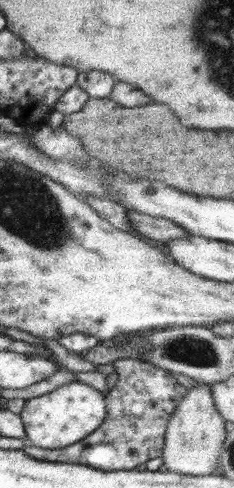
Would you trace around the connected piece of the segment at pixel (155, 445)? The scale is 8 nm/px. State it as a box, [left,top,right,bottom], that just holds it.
[22,358,186,471]

